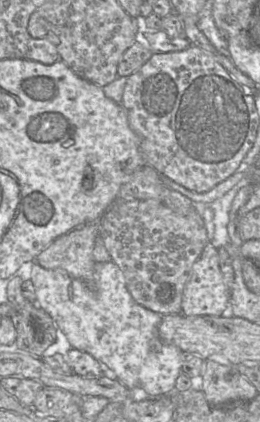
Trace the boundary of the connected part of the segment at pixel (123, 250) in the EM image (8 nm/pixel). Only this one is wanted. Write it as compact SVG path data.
M118 197L98 221L99 237L123 272L134 300L162 316L182 313L185 285L193 264L208 243L201 215L196 211L181 216L161 200Z

